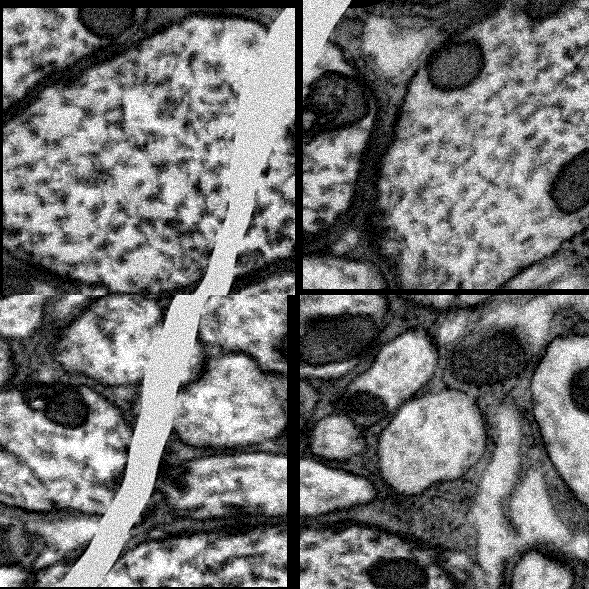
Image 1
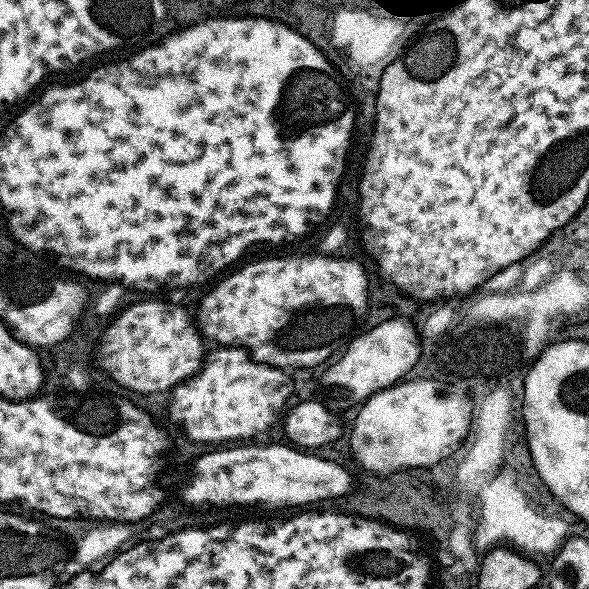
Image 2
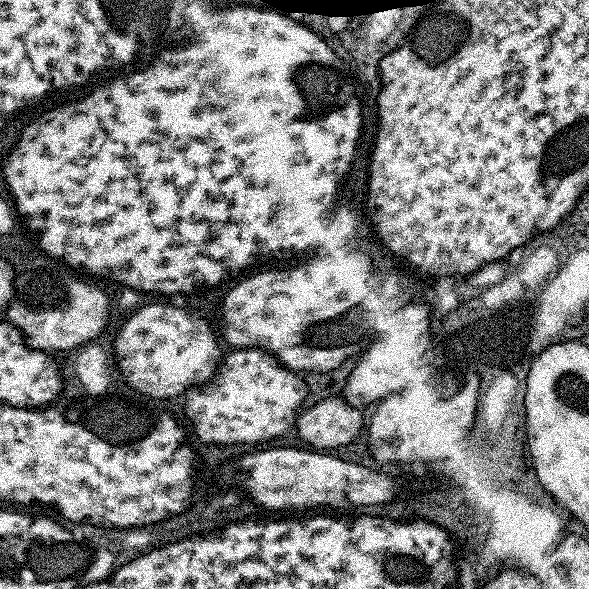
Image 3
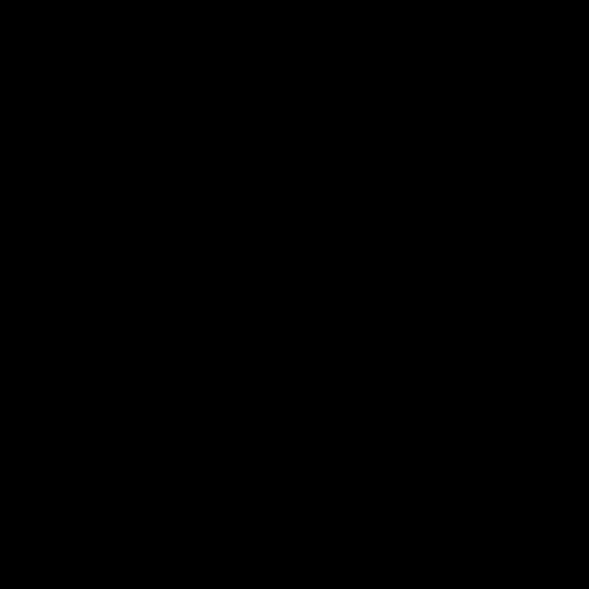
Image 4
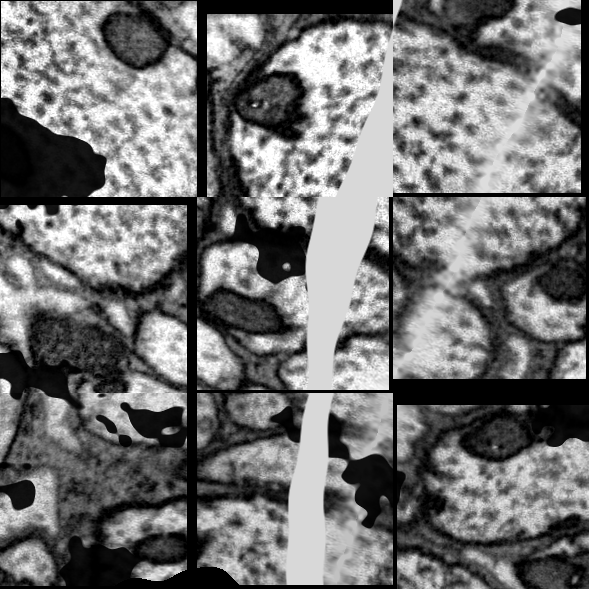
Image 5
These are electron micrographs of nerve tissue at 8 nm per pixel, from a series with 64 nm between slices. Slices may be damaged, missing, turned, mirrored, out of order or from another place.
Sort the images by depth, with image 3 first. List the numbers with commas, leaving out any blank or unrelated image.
3, 5, 2, 1

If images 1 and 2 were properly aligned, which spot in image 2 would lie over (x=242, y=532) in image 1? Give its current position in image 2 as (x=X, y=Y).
(x=237, y=529)

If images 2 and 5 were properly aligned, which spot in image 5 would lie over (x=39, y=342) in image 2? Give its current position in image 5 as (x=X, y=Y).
(x=562, y=339)

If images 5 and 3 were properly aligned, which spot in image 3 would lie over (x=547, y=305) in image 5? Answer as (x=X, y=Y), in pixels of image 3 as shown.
(x=56, y=315)

